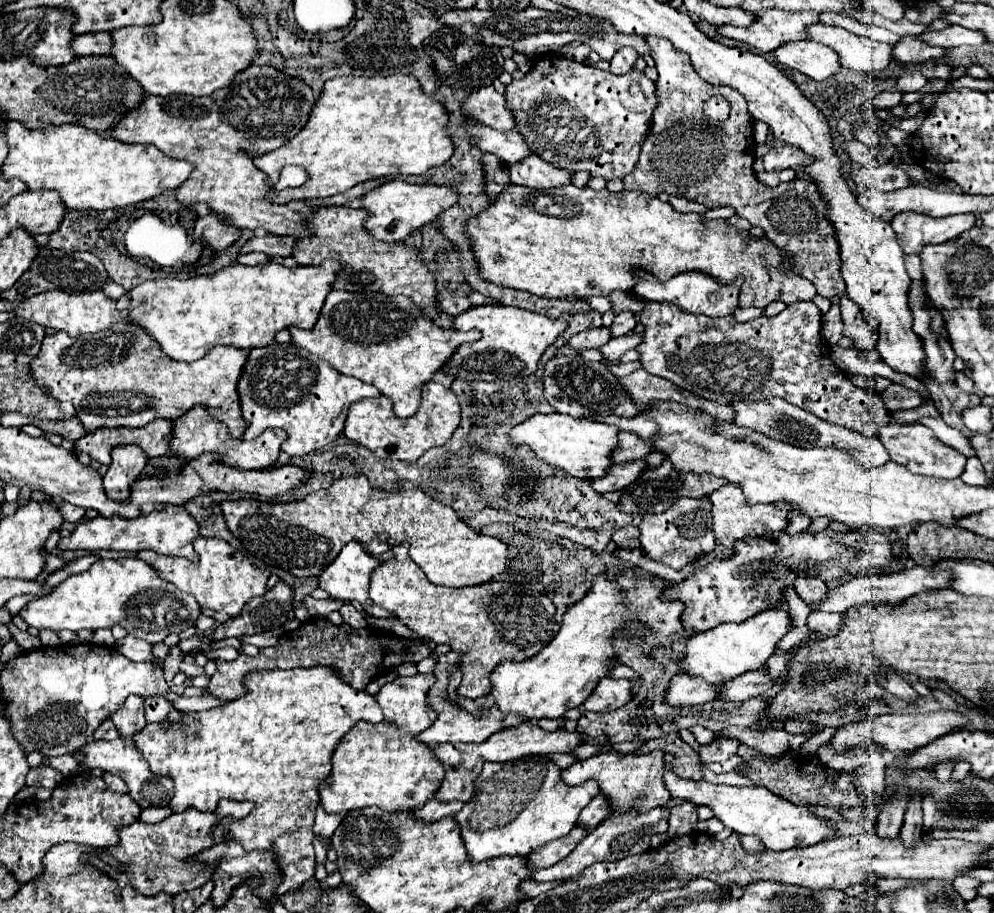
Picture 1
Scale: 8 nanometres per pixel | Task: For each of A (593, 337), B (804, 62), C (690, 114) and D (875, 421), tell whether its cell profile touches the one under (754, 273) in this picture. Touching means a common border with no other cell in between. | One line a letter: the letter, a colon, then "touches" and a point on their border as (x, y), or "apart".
A: apart
B: apart
C: touches (789, 263)
D: touches (798, 301)

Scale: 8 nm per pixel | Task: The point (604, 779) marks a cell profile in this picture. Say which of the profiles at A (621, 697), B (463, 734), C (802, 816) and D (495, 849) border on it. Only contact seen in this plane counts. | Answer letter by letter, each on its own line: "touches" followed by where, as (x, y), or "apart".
A: apart
B: apart
C: touches (665, 783)
D: touches (579, 783)

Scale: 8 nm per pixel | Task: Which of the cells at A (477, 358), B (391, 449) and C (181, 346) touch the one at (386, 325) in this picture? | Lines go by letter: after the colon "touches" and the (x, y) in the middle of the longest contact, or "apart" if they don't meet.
A: touches (464, 342)
B: touches (415, 411)
C: touches (316, 320)

